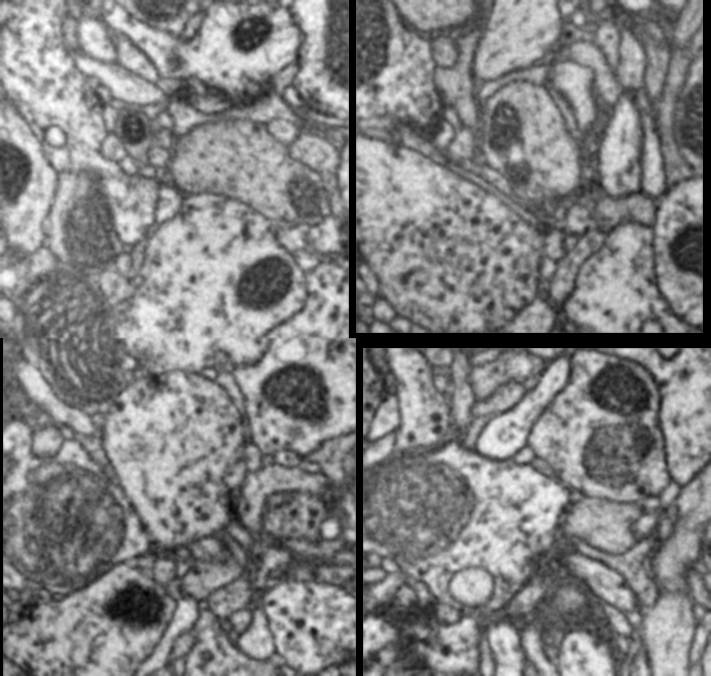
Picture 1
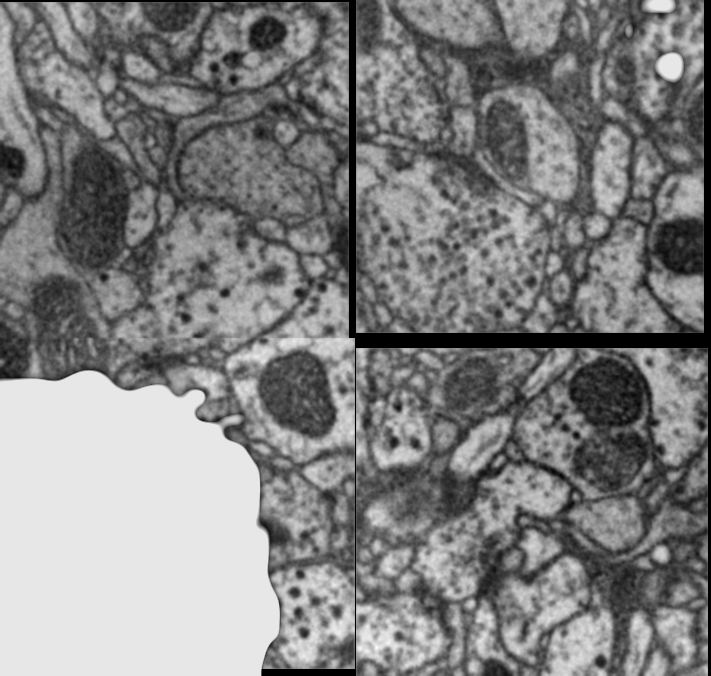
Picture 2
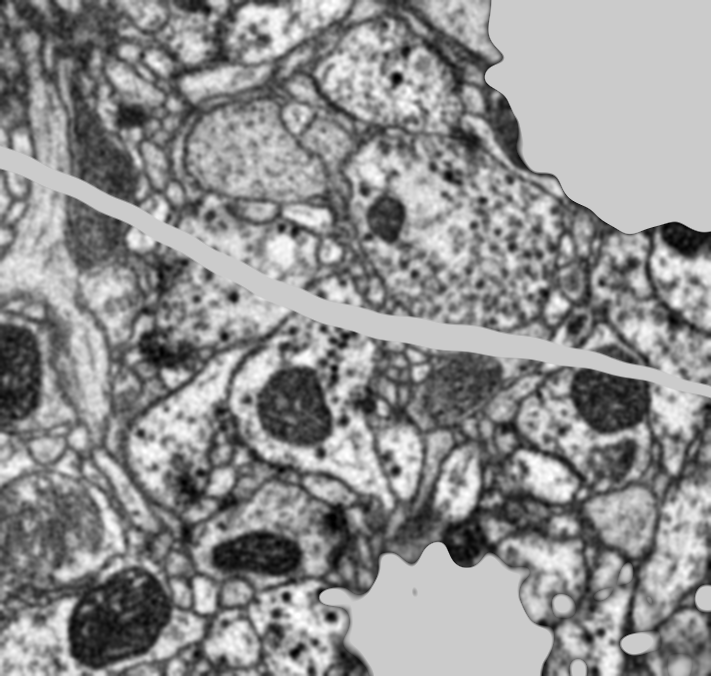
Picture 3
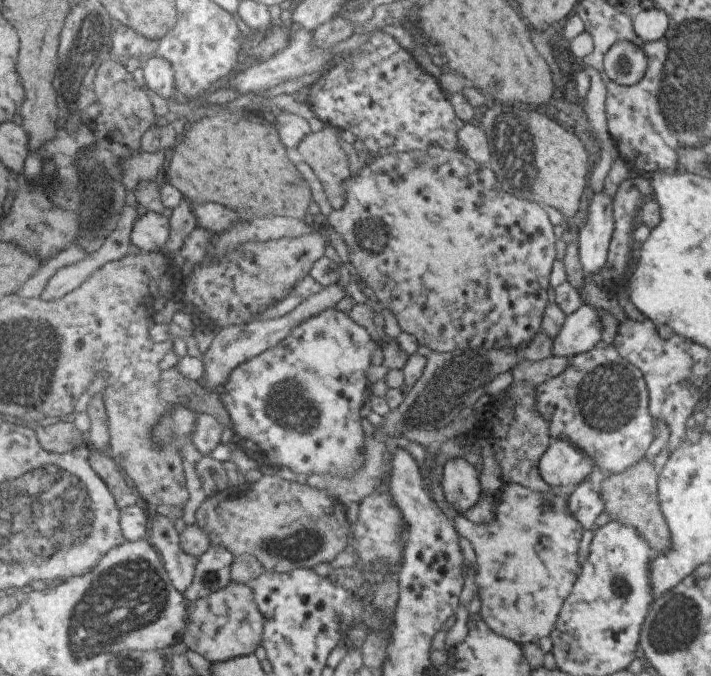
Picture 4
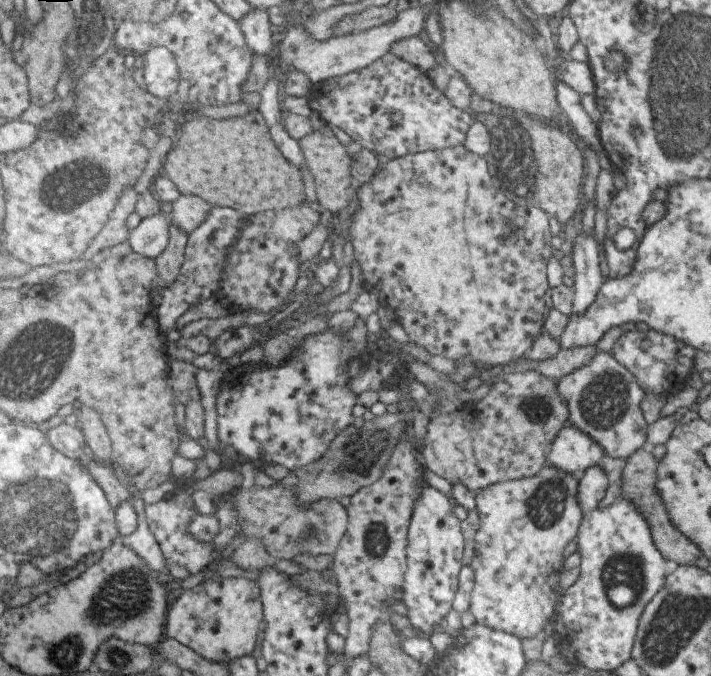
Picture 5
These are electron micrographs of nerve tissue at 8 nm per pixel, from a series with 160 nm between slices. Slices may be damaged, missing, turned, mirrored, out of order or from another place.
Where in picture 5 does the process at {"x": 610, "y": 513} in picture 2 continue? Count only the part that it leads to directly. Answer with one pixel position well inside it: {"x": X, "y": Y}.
{"x": 638, "y": 484}

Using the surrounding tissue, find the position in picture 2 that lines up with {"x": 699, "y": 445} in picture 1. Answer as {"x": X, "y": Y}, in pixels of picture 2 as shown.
{"x": 689, "y": 444}

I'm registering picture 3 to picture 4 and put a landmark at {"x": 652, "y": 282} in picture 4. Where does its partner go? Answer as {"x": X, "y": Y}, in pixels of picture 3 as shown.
{"x": 657, "y": 266}

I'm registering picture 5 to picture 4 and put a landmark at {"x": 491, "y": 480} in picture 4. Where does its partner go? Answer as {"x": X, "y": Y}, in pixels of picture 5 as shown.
{"x": 491, "y": 480}

